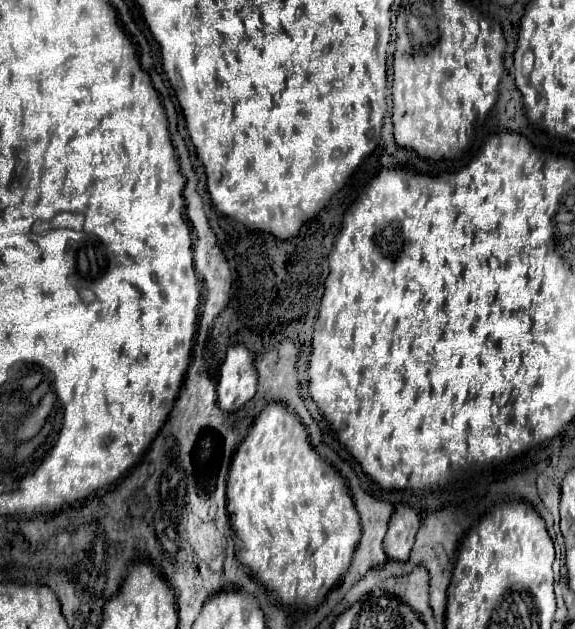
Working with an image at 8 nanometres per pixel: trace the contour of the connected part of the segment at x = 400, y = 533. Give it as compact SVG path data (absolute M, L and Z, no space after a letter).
M399 504L389 520L389 532L385 536L385 554L393 560L407 560L419 526L419 514L409 504Z

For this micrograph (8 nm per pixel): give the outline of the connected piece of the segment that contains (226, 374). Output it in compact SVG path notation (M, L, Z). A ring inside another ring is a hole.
M231 344L217 382L219 406L223 410L235 412L253 398L255 386L257 368L253 362L253 354L245 348L245 344Z

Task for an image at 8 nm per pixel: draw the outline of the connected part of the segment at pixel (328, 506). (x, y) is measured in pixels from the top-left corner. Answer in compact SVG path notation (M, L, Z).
M277 402L263 406L233 454L227 476L227 512L235 532L239 560L265 588L273 590L277 602L305 610L319 606L325 594L339 584L361 538L359 516L345 478L317 454L301 420L285 404Z

